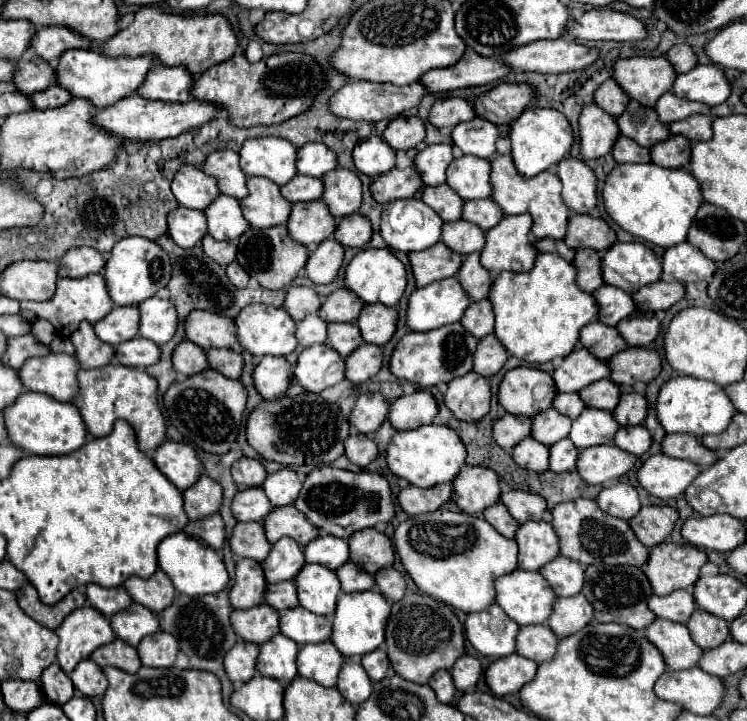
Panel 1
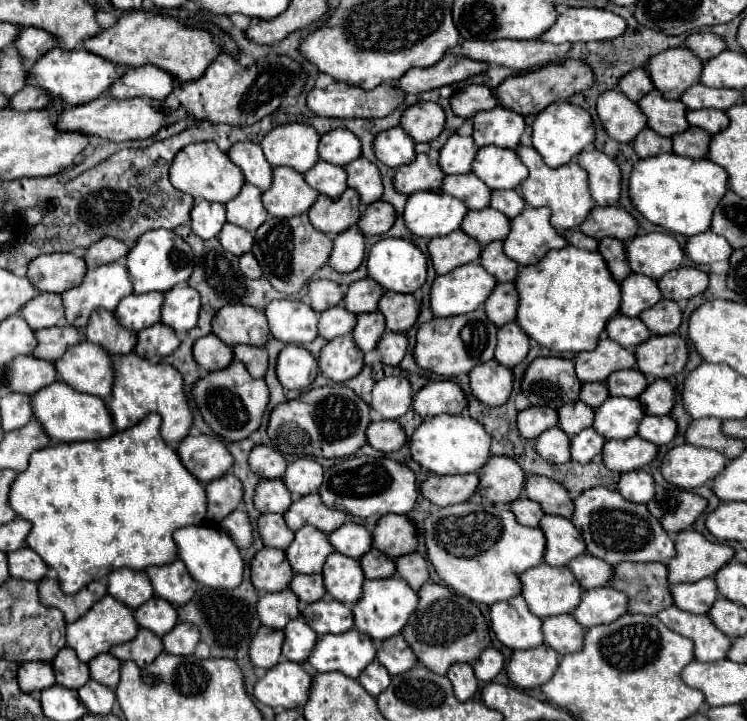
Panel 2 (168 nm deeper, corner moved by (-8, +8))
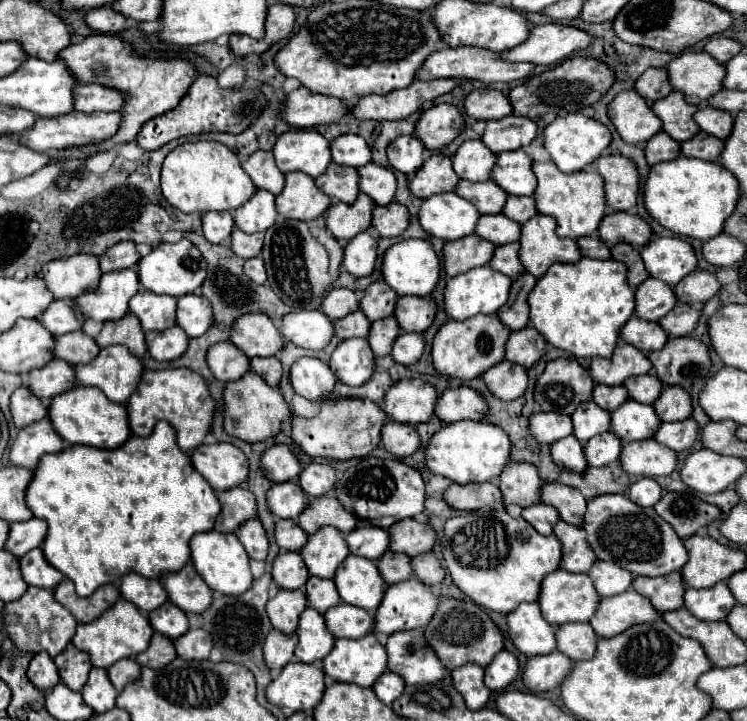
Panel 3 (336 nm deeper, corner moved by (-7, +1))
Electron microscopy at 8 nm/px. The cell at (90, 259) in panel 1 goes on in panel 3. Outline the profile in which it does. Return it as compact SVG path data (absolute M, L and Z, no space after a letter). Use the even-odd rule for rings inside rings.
M130 241L118 243L100 257L100 271L108 273L108 271L118 271L118 269L128 269L128 267L134 267L138 259L140 255L136 253L134 243Z

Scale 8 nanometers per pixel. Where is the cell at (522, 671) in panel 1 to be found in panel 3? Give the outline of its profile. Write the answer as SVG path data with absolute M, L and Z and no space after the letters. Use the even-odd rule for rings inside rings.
M558 651L548 655L538 655L528 659L522 673L522 681L532 693L544 693L556 687L562 681L562 677L566 677L570 667L572 661Z

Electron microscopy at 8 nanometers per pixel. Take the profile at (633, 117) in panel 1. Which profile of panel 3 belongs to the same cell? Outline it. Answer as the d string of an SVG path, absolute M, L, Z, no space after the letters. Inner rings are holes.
M672 91L668 97L658 99L652 105L652 111L660 117L662 129L678 143L692 139L700 131L698 125L692 121L692 115L698 111L698 107L686 103L680 91Z

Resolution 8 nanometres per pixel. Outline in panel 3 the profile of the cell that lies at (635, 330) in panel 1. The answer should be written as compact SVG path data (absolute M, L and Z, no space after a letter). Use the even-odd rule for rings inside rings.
M676 303L674 309L668 315L664 315L658 323L668 337L684 337L694 331L698 317L700 317L700 311L692 309L690 305Z

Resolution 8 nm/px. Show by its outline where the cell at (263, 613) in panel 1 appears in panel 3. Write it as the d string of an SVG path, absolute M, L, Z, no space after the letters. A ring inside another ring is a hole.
M280 589L276 597L266 603L266 613L274 629L282 633L292 633L298 625L300 613L306 609L306 595L300 591Z

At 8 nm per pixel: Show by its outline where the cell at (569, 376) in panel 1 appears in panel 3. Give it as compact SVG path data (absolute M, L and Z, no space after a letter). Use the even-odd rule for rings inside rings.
M620 343L610 359L594 357L588 375L592 377L594 383L602 385L622 385L626 377L632 375L644 375L652 369L646 353L642 353L636 347L630 347L626 343Z

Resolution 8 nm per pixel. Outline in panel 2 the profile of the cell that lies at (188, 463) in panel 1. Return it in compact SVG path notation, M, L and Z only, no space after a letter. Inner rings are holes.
M187 436L179 444L177 452L183 466L191 470L193 476L203 484L209 484L229 472L235 462L219 436Z

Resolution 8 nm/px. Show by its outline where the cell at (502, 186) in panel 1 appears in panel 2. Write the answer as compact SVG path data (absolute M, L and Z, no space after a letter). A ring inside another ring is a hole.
M521 146L517 150L521 162L529 168L529 176L527 180L523 180L521 184L521 196L523 200L527 200L529 206L547 206L551 208L551 226L557 230L571 230L571 228L579 228L589 212L593 210L595 202L589 194L589 184L587 184L587 172L577 164L577 160L571 160L571 164L559 166L559 168L549 168L541 154L531 148L531 146Z

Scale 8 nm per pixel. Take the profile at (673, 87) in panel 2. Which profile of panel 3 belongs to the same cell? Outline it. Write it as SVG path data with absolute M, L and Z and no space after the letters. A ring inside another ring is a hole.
M684 51L666 65L674 91L686 95L686 103L700 105L722 89L724 65L716 63L708 53Z

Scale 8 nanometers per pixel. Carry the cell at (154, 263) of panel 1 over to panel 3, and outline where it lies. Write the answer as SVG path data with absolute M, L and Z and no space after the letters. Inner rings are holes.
M182 239L178 243L156 245L146 257L138 261L136 269L138 269L140 285L146 291L152 291L156 295L172 295L172 297L180 297L180 293L186 295L196 291L206 277L206 261L188 239Z

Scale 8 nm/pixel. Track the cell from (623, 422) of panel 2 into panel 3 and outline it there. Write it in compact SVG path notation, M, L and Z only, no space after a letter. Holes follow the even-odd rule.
M632 399L622 403L622 407L610 413L610 417L610 431L614 431L614 435L618 435L622 441L638 441L638 437L650 439L660 427L660 419L654 407Z

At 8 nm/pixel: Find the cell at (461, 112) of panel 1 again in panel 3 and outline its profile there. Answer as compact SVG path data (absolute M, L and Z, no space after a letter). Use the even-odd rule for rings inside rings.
M476 89L472 91L466 101L464 101L464 111L466 115L474 117L474 119L502 119L506 115L512 113L510 101L508 97L504 97L500 91L494 89Z

